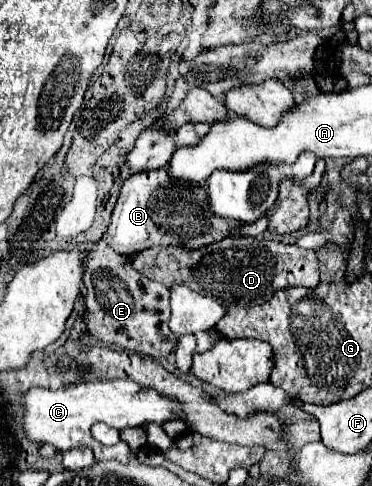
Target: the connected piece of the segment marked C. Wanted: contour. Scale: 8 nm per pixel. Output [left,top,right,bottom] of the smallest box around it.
[22,379,178,451]

